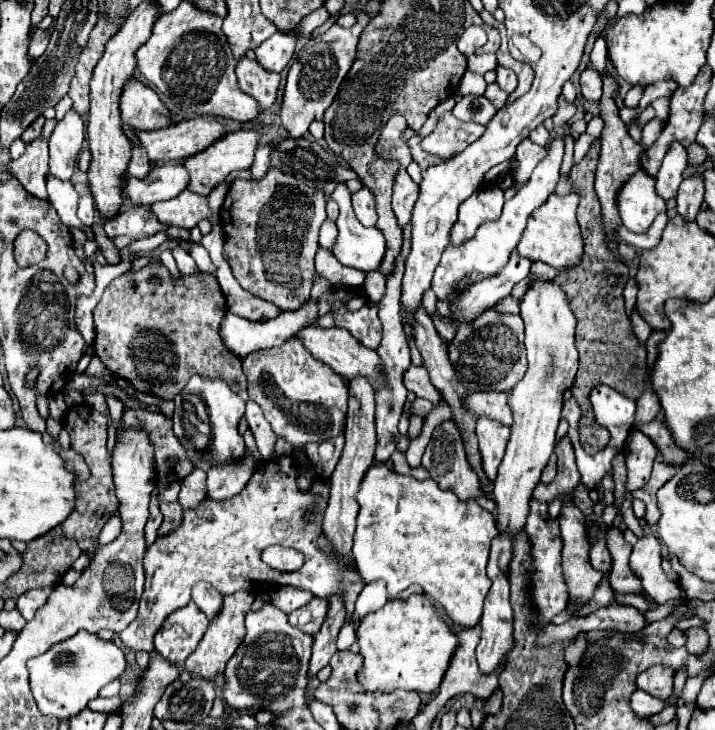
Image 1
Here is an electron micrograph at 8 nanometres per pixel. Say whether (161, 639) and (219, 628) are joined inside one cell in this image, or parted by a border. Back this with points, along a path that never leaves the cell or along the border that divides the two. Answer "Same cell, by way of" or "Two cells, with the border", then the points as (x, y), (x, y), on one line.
Two cells, with the border (184, 668), (184, 661), (196, 650), (198, 643), (201, 643), (202, 637), (206, 634), (206, 629), (210, 626), (210, 620)

